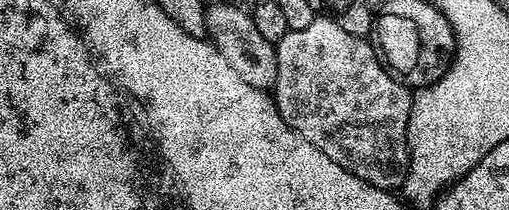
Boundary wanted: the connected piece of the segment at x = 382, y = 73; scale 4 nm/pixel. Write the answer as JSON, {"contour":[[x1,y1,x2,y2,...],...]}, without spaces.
{"contour":[[318,16,315,17,312,24,308,24,308,28,287,30,286,35,277,42,276,49,278,63,276,64,276,84,272,91,272,97,283,120,300,136,304,136,304,140,308,140,308,144,316,144,316,148,320,148,320,152,324,152,324,156,328,156,328,160,336,160,336,164,340,164,340,168,360,176,360,180,364,180,376,188,391,192,397,191,406,178,406,169,410,163,410,149,406,147,406,129,408,128,412,94,407,87,401,86,396,80,392,80,392,76,388,76,373,45,365,37,352,32,344,32,344,28,340,28,340,24,336,24,328,16]]}

